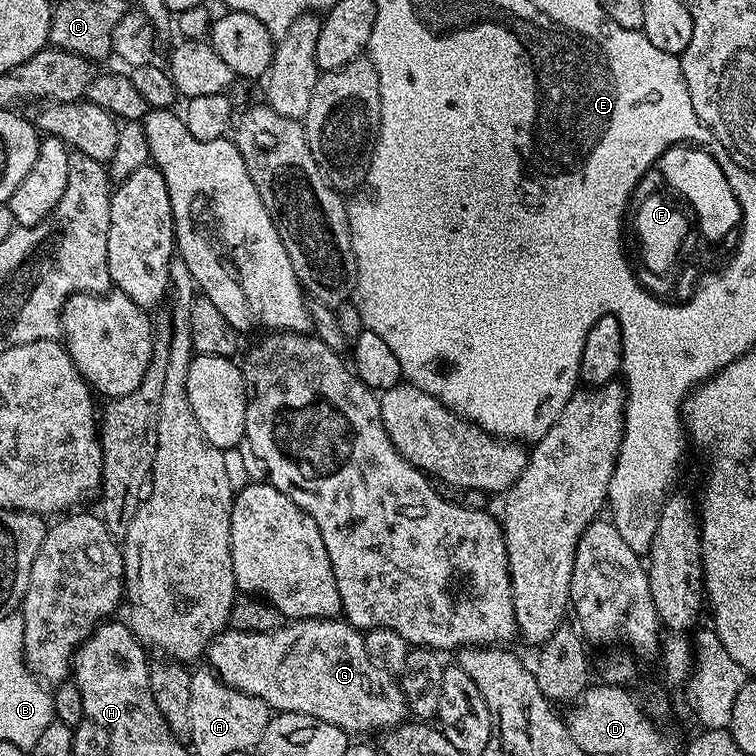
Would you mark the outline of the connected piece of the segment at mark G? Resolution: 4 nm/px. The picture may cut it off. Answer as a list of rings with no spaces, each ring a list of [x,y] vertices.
[[[343,618],[331,620],[292,620],[278,630],[269,632],[237,632],[225,630],[212,641],[206,653],[211,671],[224,684],[239,692],[258,698],[269,709],[281,712],[297,712],[330,722],[343,732],[373,732],[379,734],[396,725],[405,723],[410,713],[400,681],[393,673],[375,664],[366,654],[361,629],[355,628]]]

